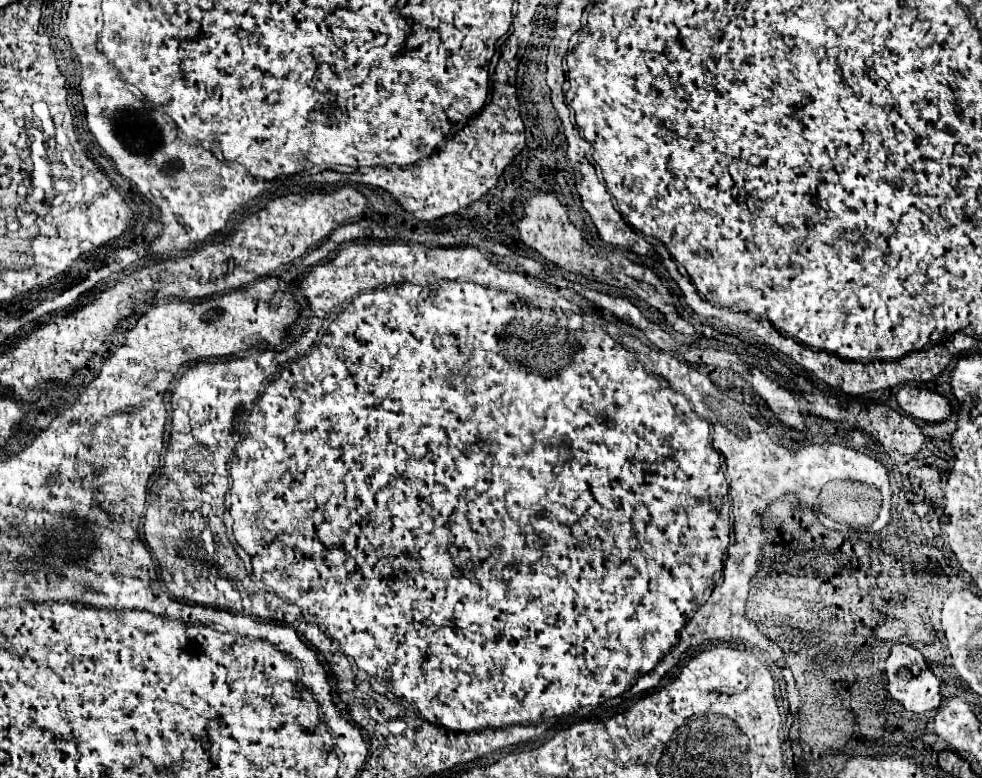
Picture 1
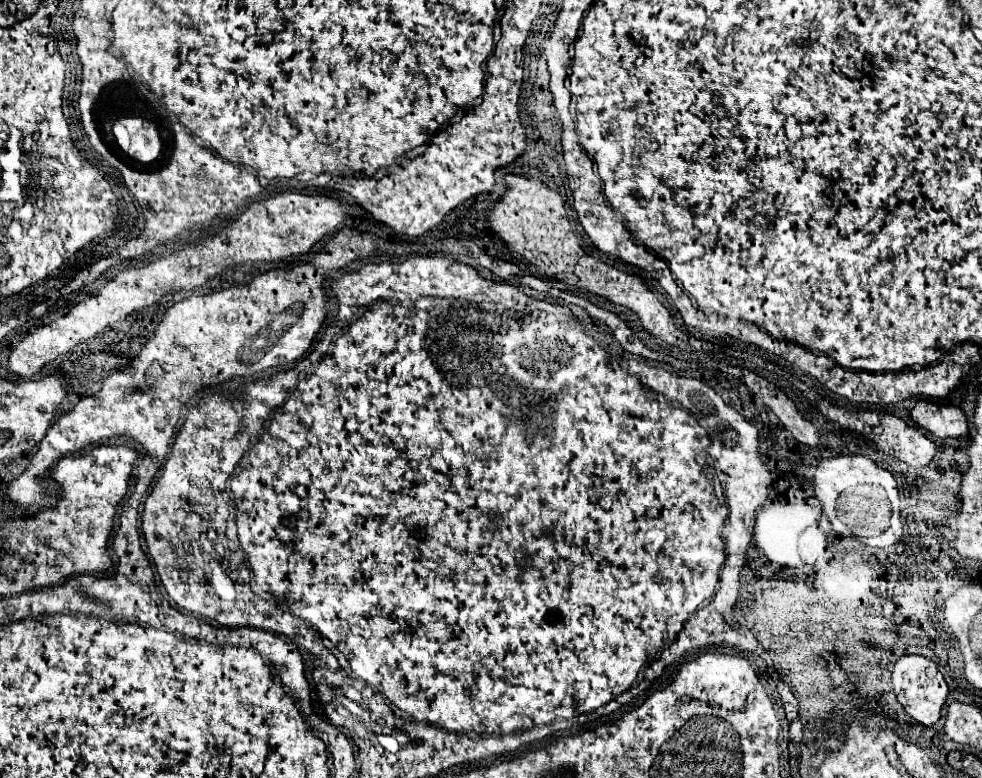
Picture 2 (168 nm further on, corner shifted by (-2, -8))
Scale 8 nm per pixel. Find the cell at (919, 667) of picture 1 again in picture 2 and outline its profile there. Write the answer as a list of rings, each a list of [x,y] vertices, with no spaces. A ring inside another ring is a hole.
[[[913,654],[901,656],[893,668],[892,684],[897,700],[903,704],[905,712],[913,716],[917,722],[925,726],[933,726],[941,718],[941,708],[949,694],[949,686],[943,674],[939,672],[939,668],[935,666],[935,662],[925,660],[923,656],[913,656]]]

